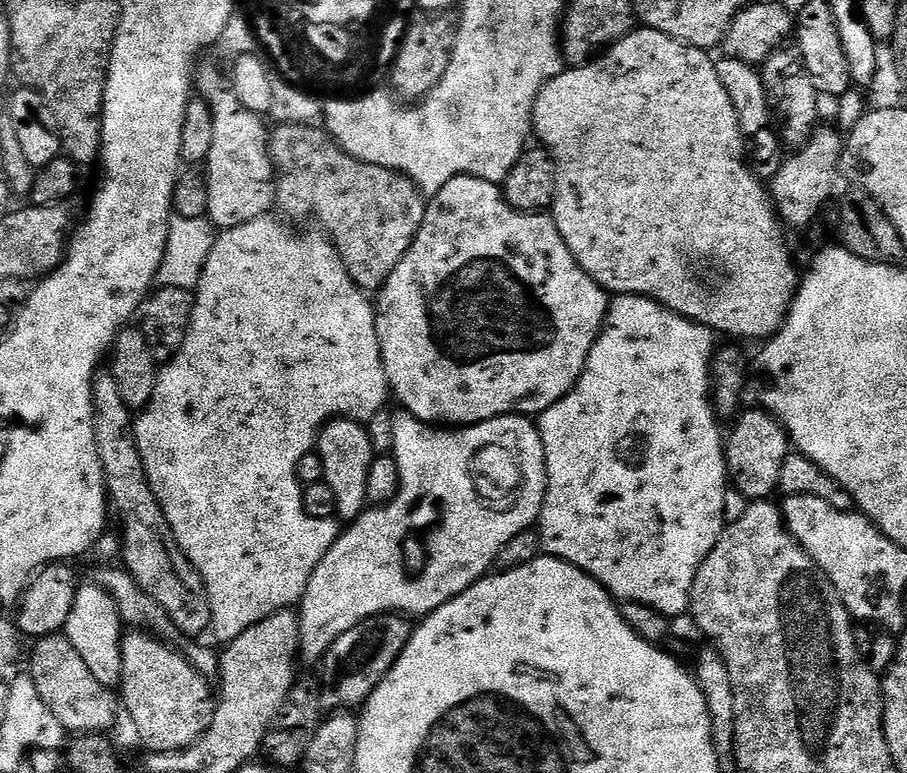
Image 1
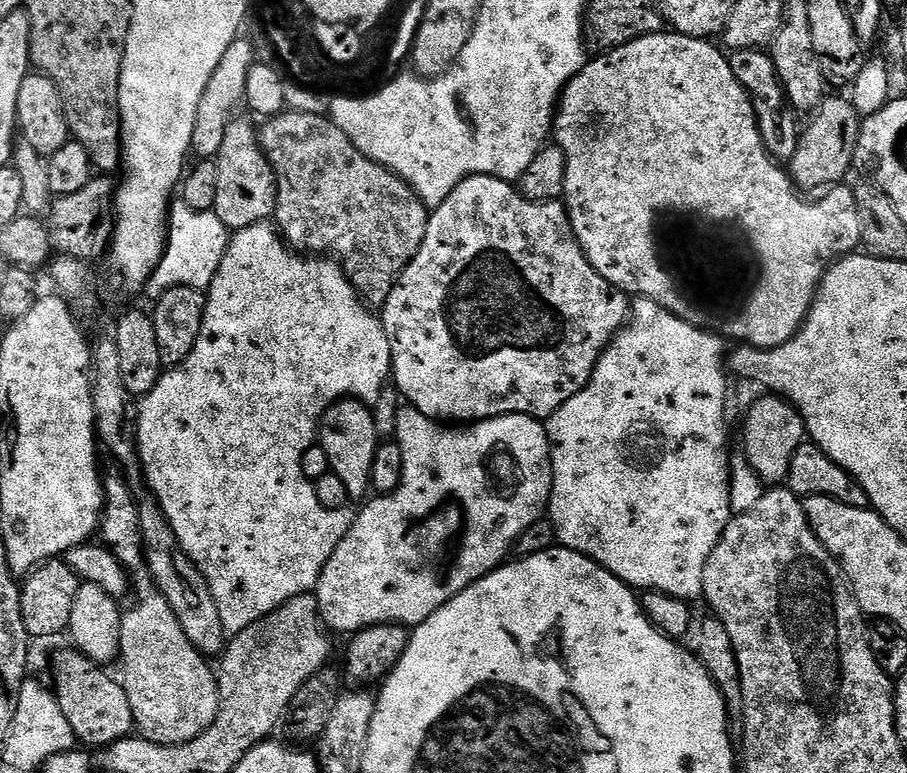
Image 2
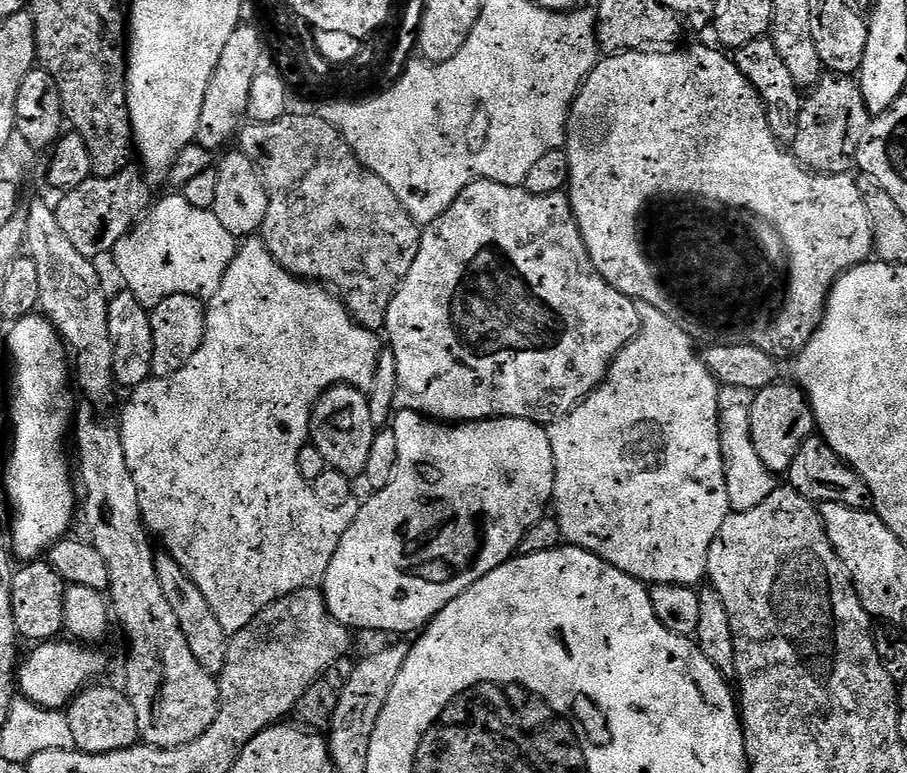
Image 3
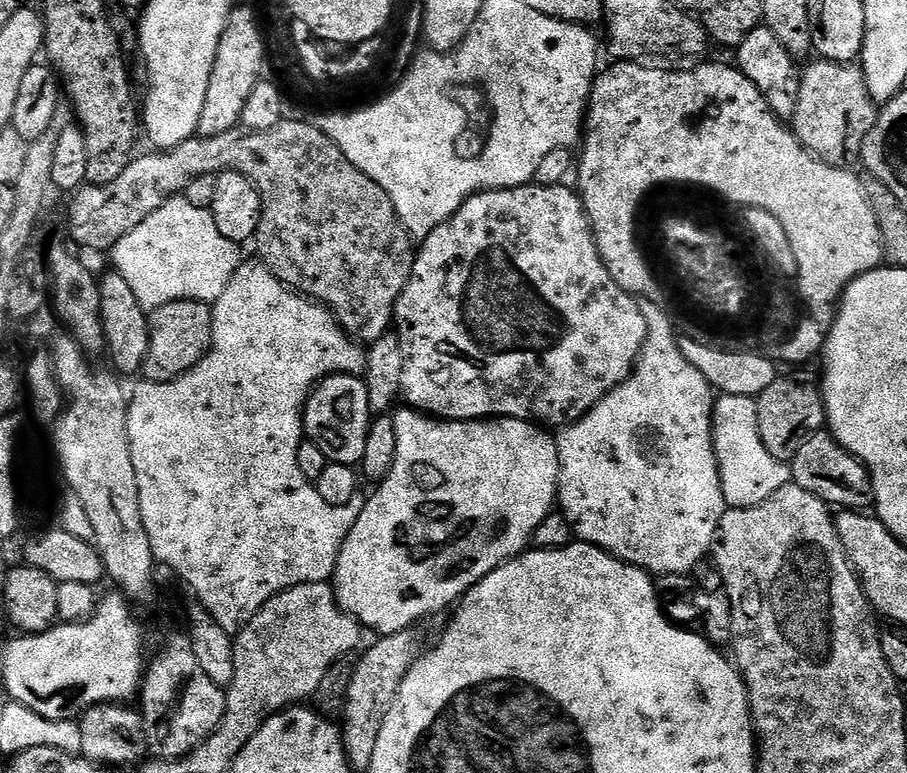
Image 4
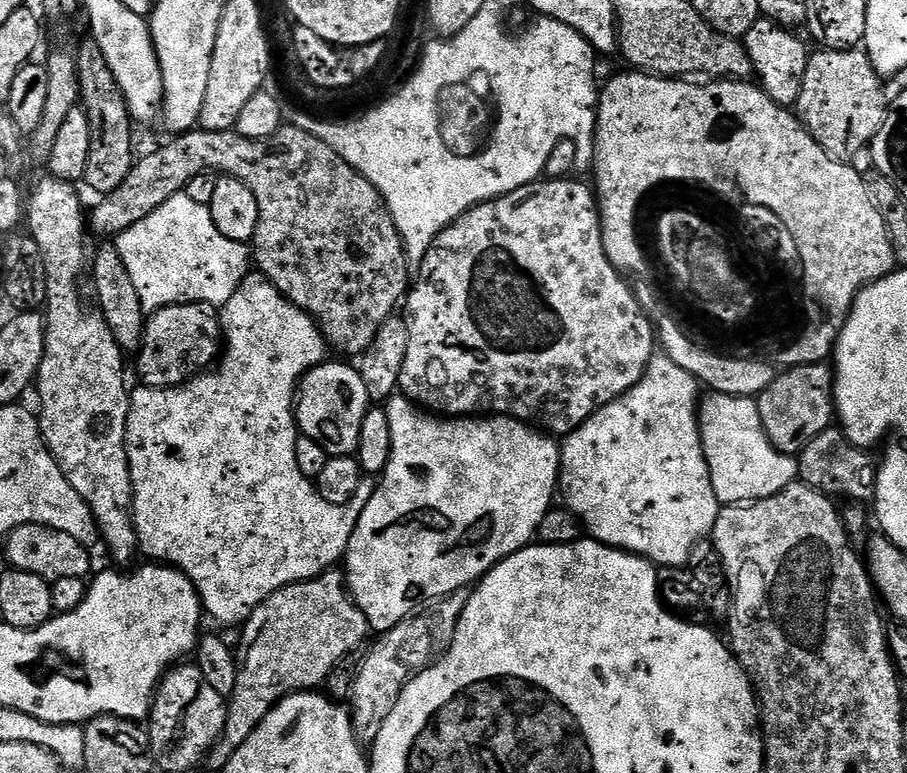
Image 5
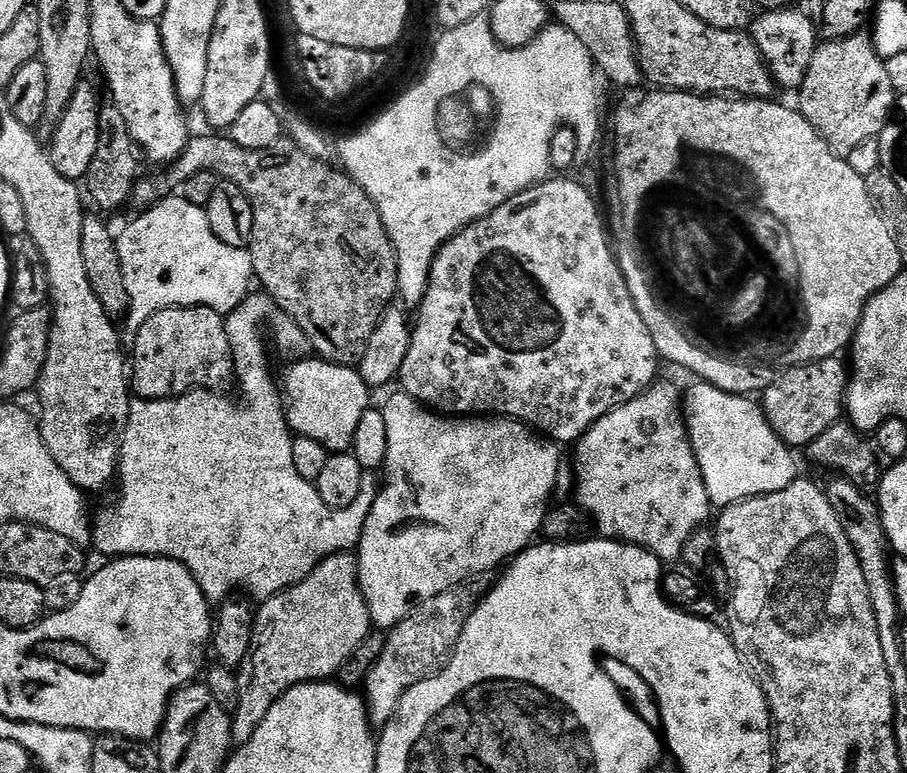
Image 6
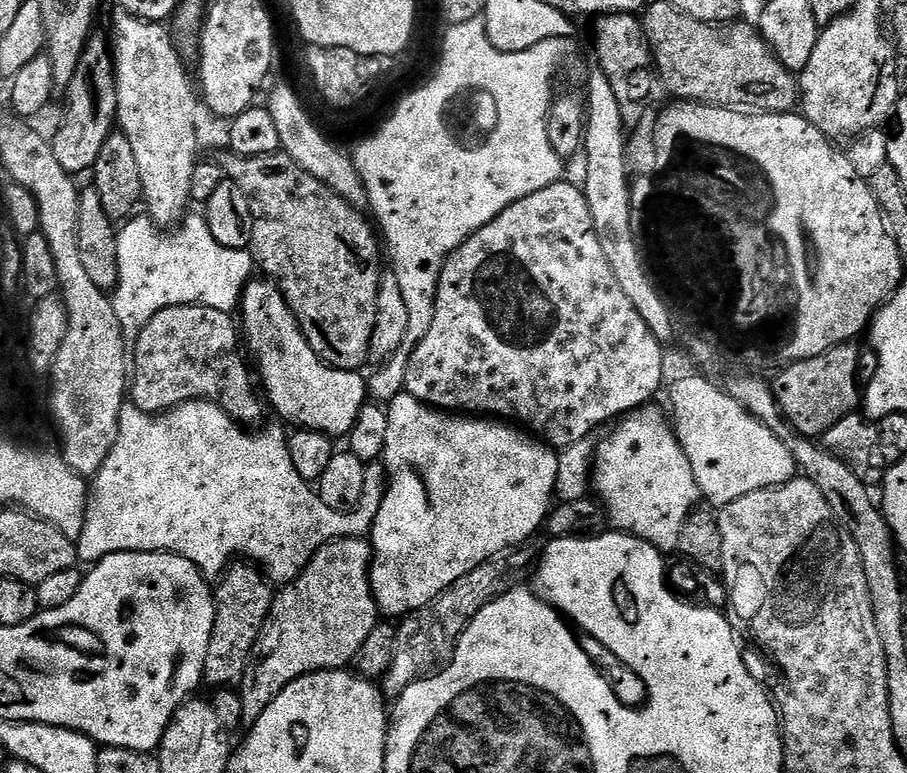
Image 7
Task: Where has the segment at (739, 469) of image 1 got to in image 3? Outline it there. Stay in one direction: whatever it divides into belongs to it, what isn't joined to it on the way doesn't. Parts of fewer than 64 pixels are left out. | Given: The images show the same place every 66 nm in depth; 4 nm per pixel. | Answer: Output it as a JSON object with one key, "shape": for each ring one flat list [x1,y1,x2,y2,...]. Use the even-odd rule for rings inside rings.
{"shape":[[777,382,759,389,747,405,750,414,750,438,754,438,754,450,766,470,777,474,786,474,790,470,790,462,794,462,794,454,798,454,798,446,806,442,809,436,817,431,816,419,812,413,812,405,800,385,795,382]]}

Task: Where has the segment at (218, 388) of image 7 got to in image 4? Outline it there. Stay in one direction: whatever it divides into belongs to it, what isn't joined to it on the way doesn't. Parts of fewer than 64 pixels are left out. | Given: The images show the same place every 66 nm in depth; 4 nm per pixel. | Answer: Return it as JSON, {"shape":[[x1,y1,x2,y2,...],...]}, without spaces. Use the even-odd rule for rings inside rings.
{"shape":[[179,300,178,302,166,302,166,306,158,306,148,317,150,326,150,350,146,354,146,362,142,369,143,379,153,380,161,384,170,382,182,374,186,374,207,354,212,346,212,310,209,305,197,300]]}

